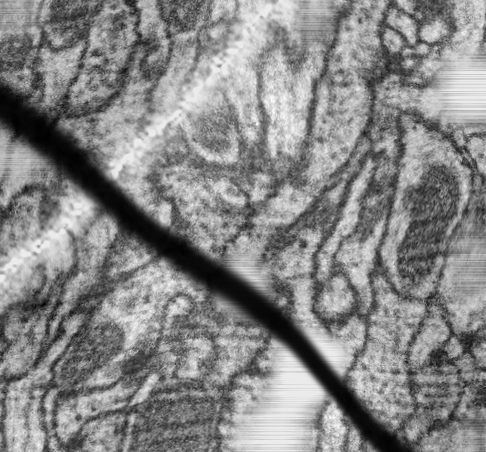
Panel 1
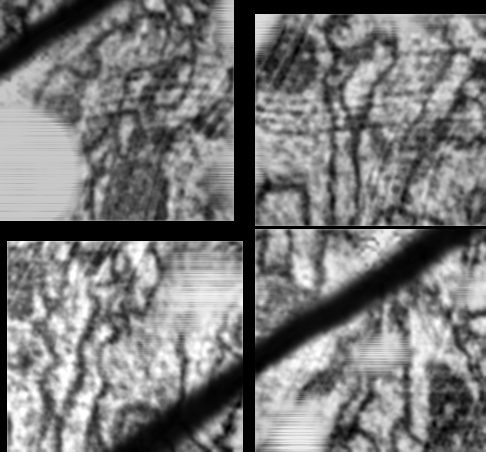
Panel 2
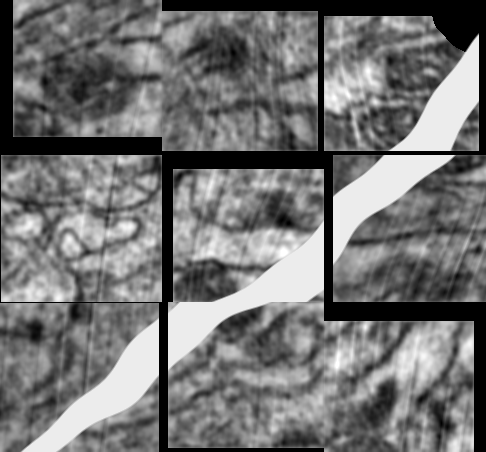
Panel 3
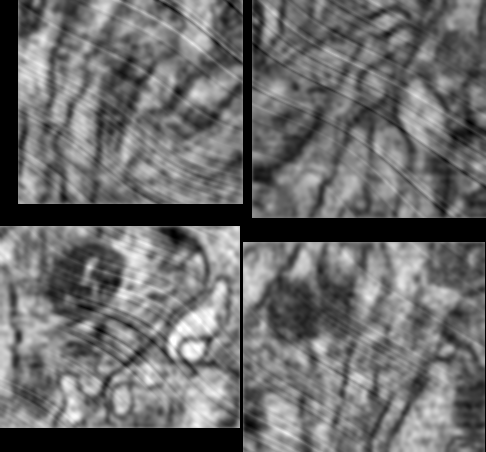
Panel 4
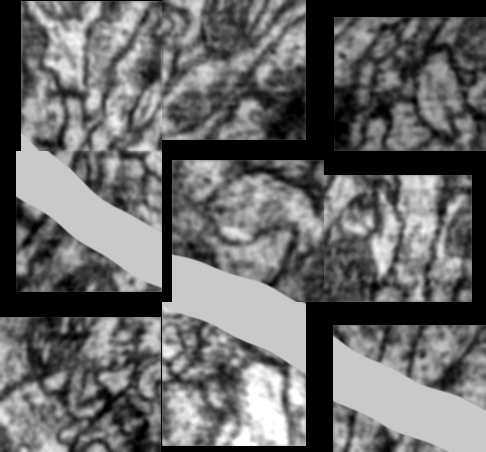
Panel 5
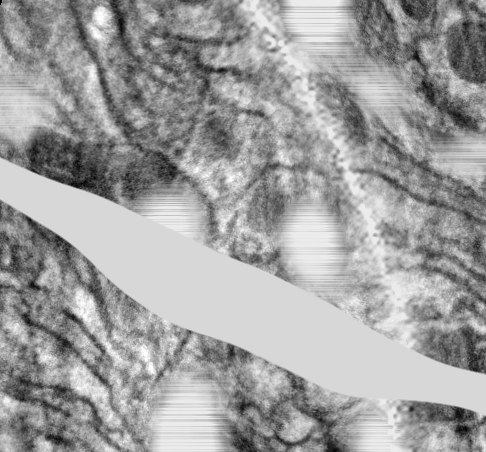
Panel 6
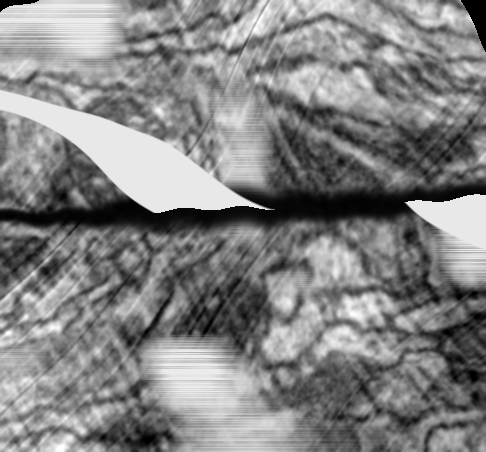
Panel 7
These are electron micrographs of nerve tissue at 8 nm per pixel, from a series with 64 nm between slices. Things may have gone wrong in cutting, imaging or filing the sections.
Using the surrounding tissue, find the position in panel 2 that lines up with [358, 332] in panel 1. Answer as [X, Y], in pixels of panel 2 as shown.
[378, 78]

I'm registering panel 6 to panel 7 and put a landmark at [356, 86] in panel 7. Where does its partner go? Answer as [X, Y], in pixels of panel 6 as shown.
[52, 278]

